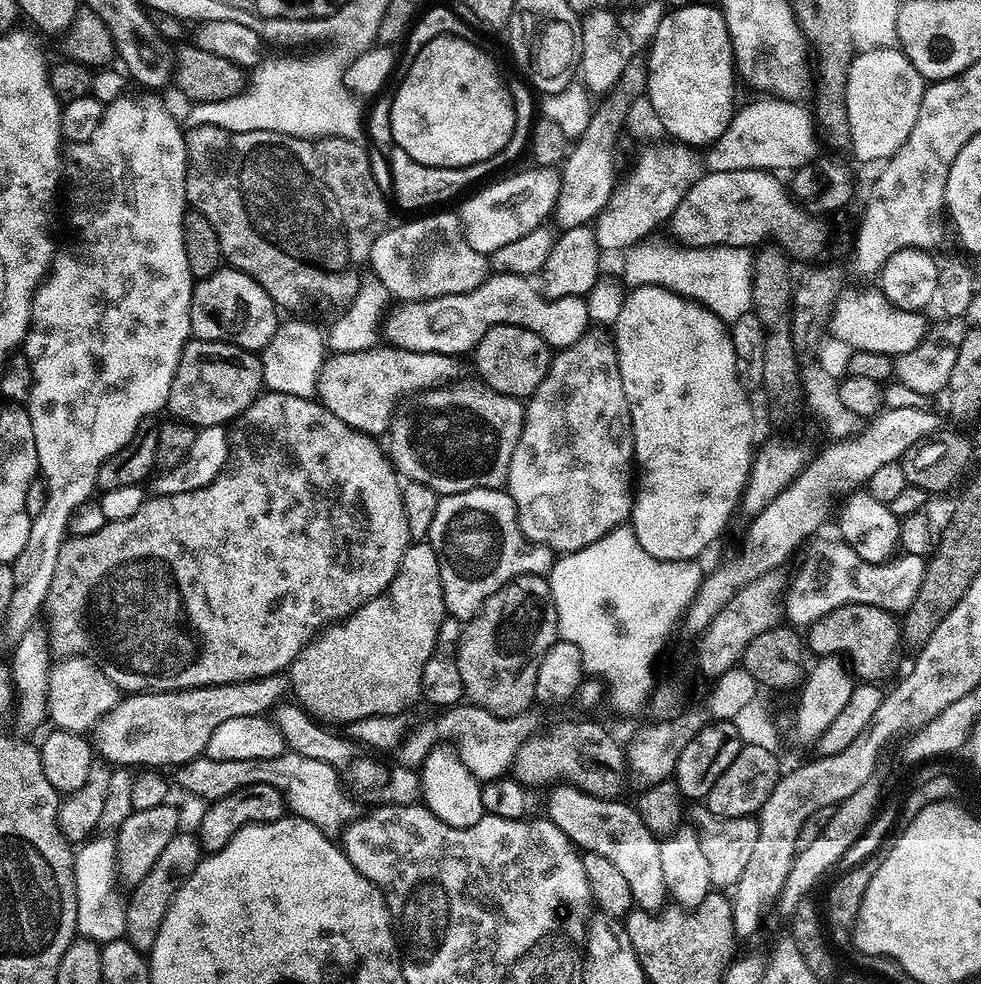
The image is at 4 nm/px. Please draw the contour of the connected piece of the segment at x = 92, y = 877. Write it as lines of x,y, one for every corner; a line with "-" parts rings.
100,834
75,849
72,858
76,887
76,930
83,939
107,942
125,935
125,905
112,892
116,869
116,842
111,835

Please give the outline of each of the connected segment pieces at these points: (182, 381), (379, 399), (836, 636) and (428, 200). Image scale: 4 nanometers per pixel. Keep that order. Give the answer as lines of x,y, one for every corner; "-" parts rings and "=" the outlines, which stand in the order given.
189,339
180,354
180,361
176,366
176,376
170,382
167,411
175,419
182,420
199,430
201,428
215,428
227,425
245,412
256,401
265,387
263,380
263,366
261,357
255,352
247,352
237,344
225,344
222,340
=
373,346
360,352
333,351
317,374
314,393
315,399
323,408
330,410
334,418
342,418
342,422
352,428
375,437
387,433
388,424
392,421
392,409
401,398
455,381
461,375
461,361
455,356
380,347
=
846,604
835,608
833,612
818,618
806,628
806,648
809,653
816,652
817,657
835,656
848,652
847,659
852,659
851,667
856,667
855,675
864,682
879,681
879,676
888,668
896,646
901,645
901,625
891,612
882,610
873,604
=
383,103
373,106
372,117
369,120
367,117
366,120
366,136
367,132
369,138
376,143
377,150
384,152
385,158
388,159
388,172
392,175
392,192
390,188
390,196
394,204
394,199
396,199
396,204
400,208
424,208
420,210
432,210
437,206
447,205
444,204
447,200
454,199
459,192
465,191
464,193
467,193
473,186
479,185
481,181
488,178
483,178
483,176
490,175
496,166
498,166
496,160
483,160
465,168
426,166
422,162
414,162
414,158
410,158
410,154
406,154
406,150
402,150
402,146
392,143
388,109

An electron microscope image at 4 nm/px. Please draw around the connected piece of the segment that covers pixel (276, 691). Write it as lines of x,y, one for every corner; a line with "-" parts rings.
277,674
245,680
243,684
128,694
97,721
91,729
90,740
95,751
109,765
140,764
136,766
164,770
167,764
179,766
201,755
206,742
210,740
210,734
214,734
214,730
218,730
226,718
265,715
285,699
289,688
289,677

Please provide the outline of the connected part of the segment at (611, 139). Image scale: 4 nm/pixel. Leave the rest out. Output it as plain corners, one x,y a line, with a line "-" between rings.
589,124
583,134
574,140
560,172
560,189
554,209
554,221
557,229
577,228
583,224
591,225
599,213
608,204
613,189
618,183
618,167
612,157
616,137
621,131
608,124

